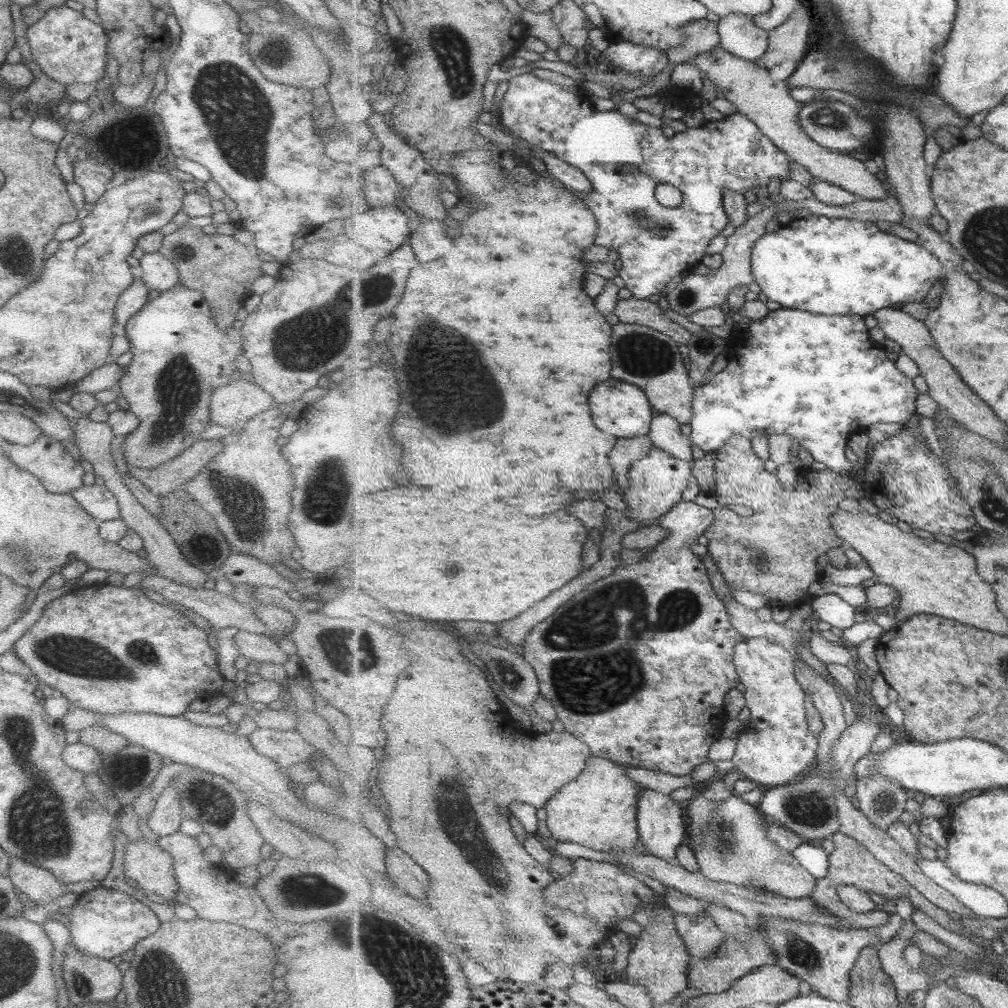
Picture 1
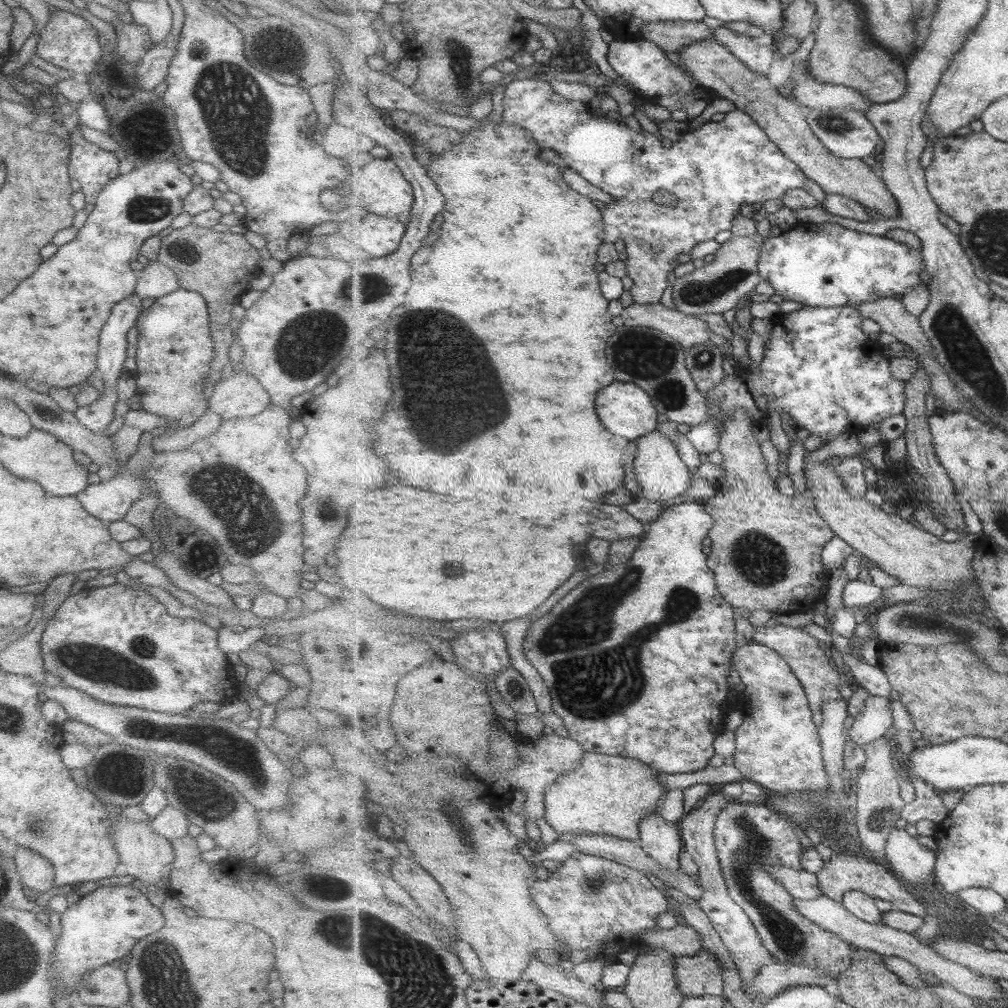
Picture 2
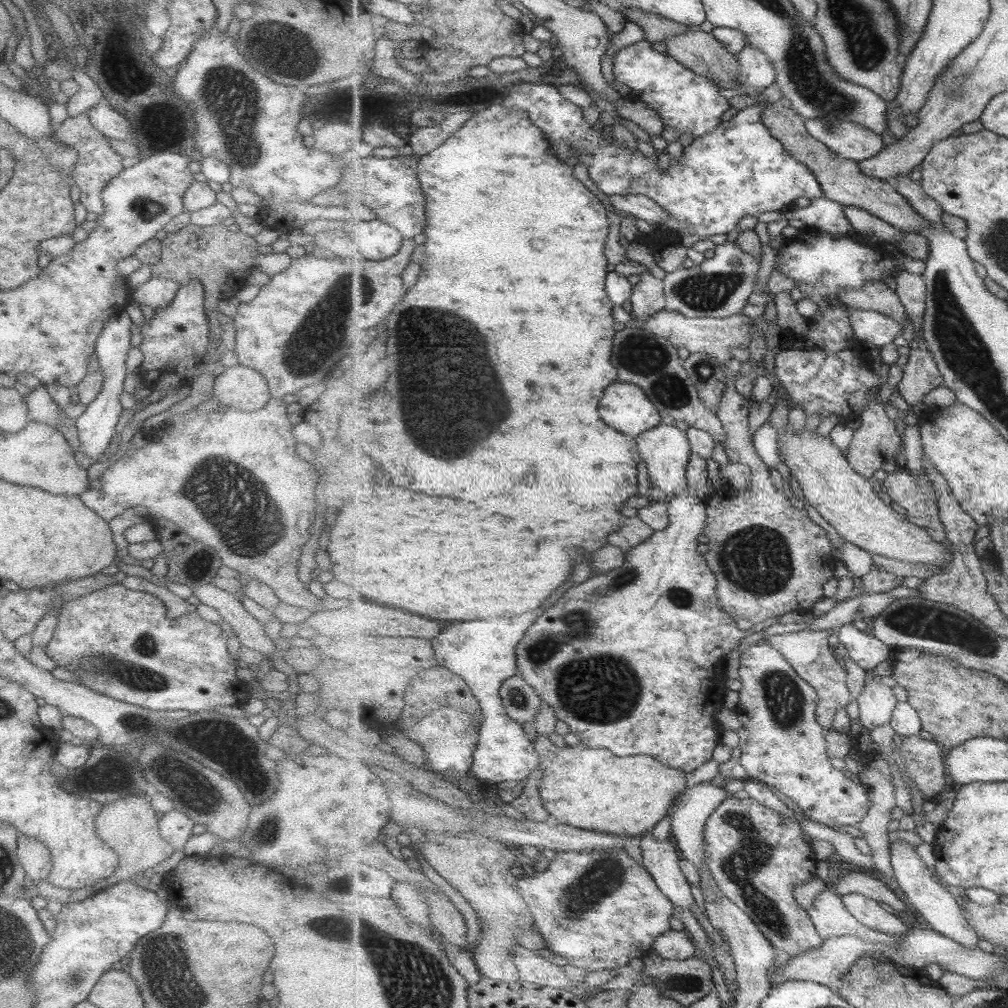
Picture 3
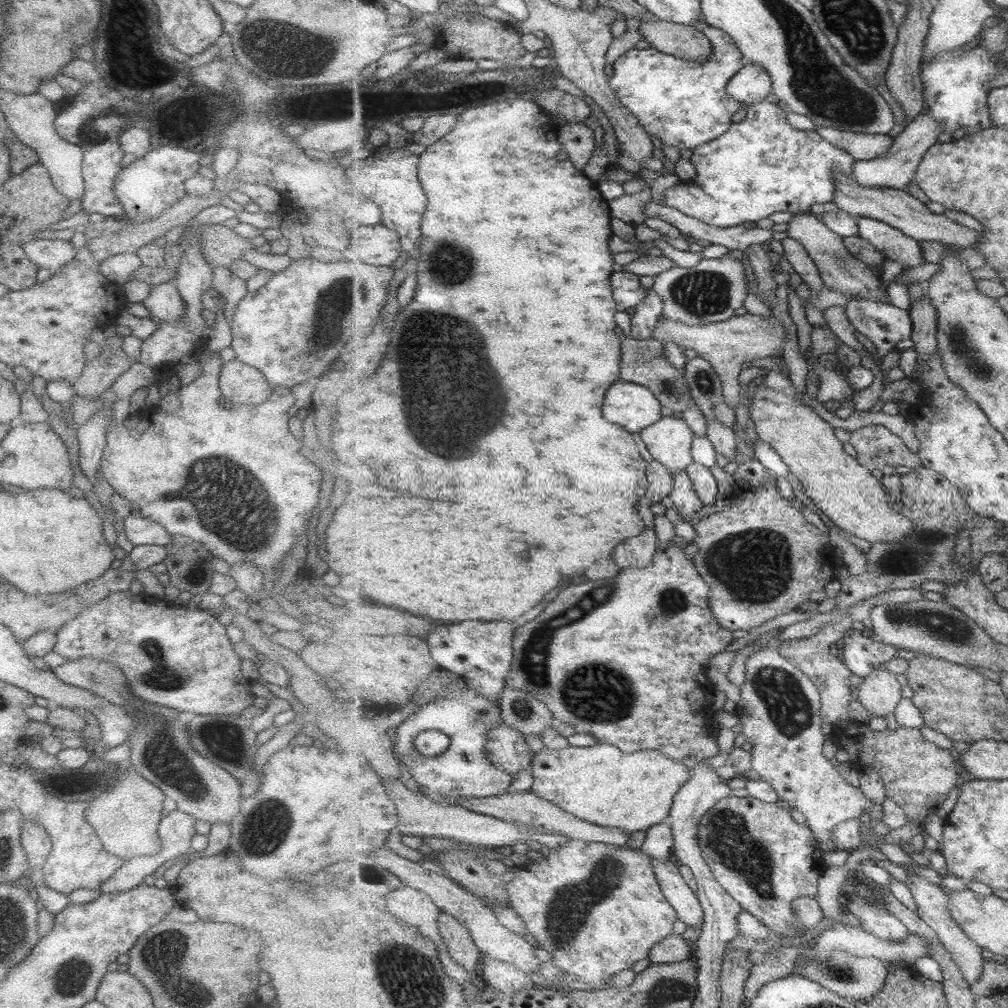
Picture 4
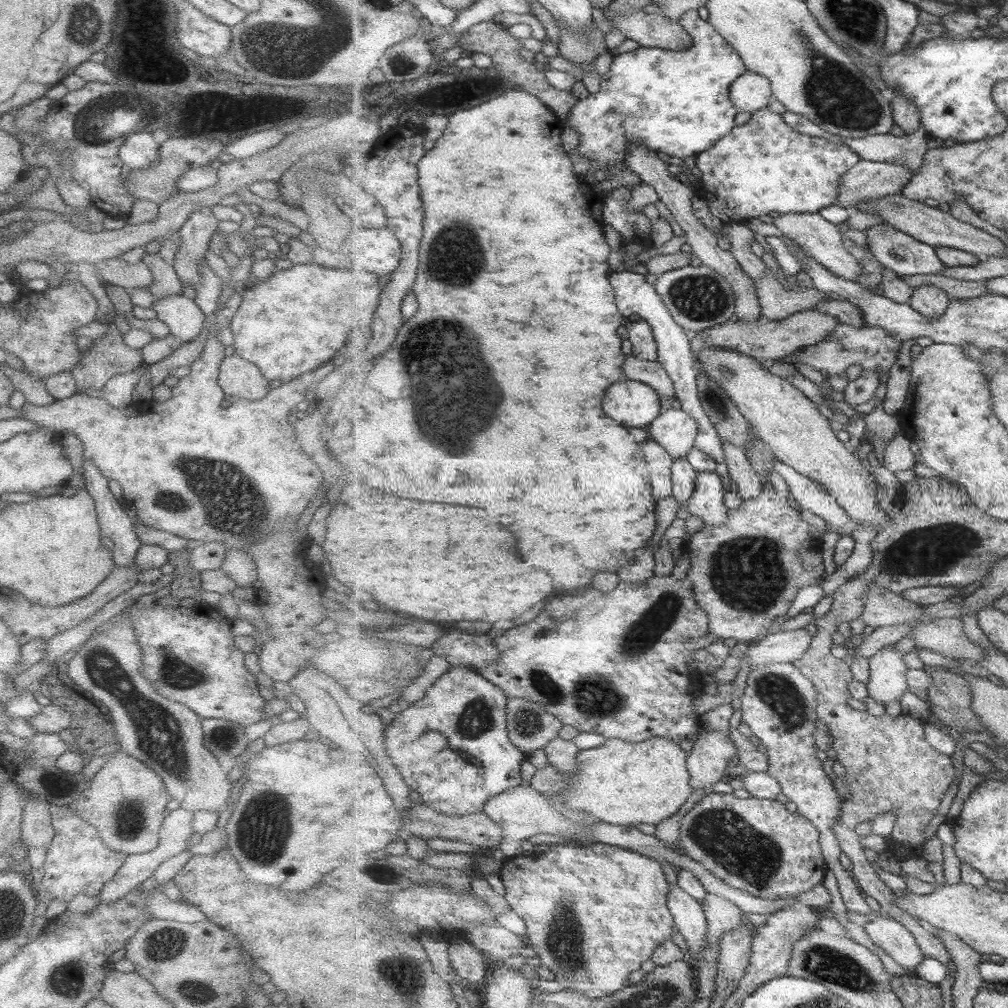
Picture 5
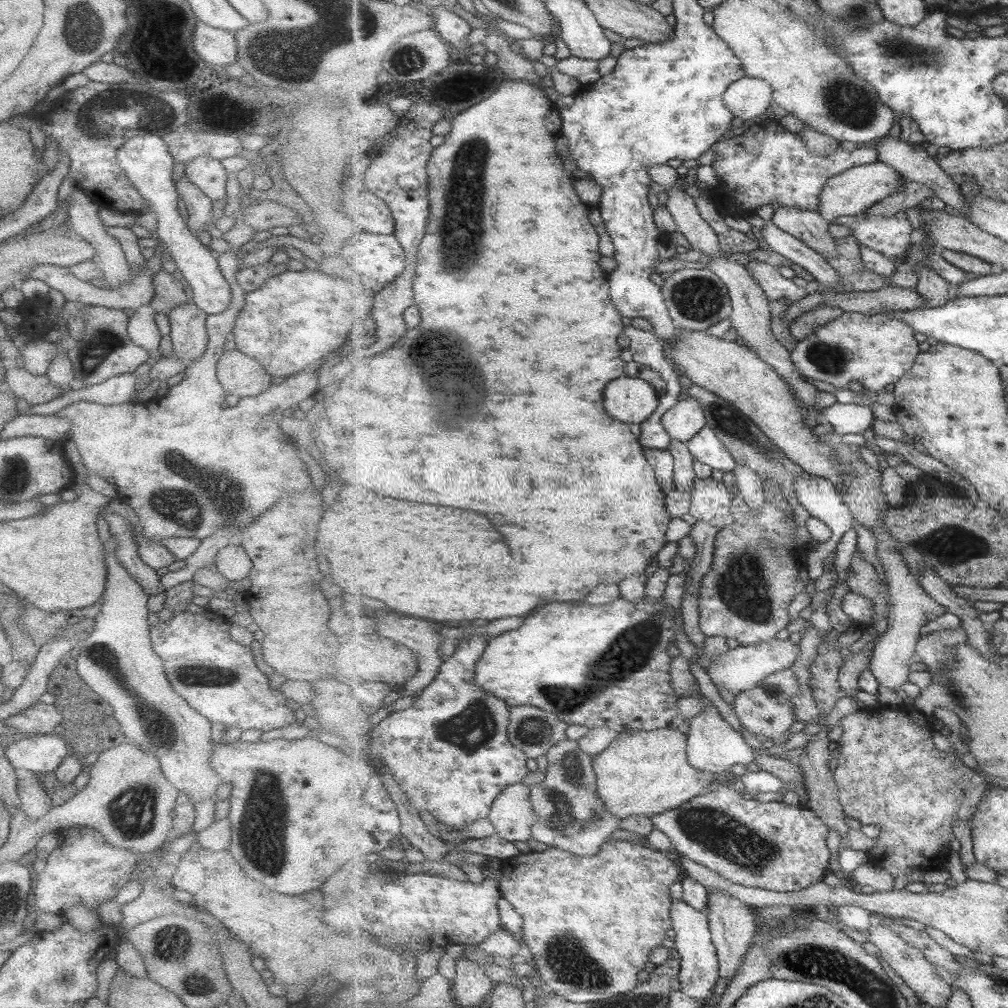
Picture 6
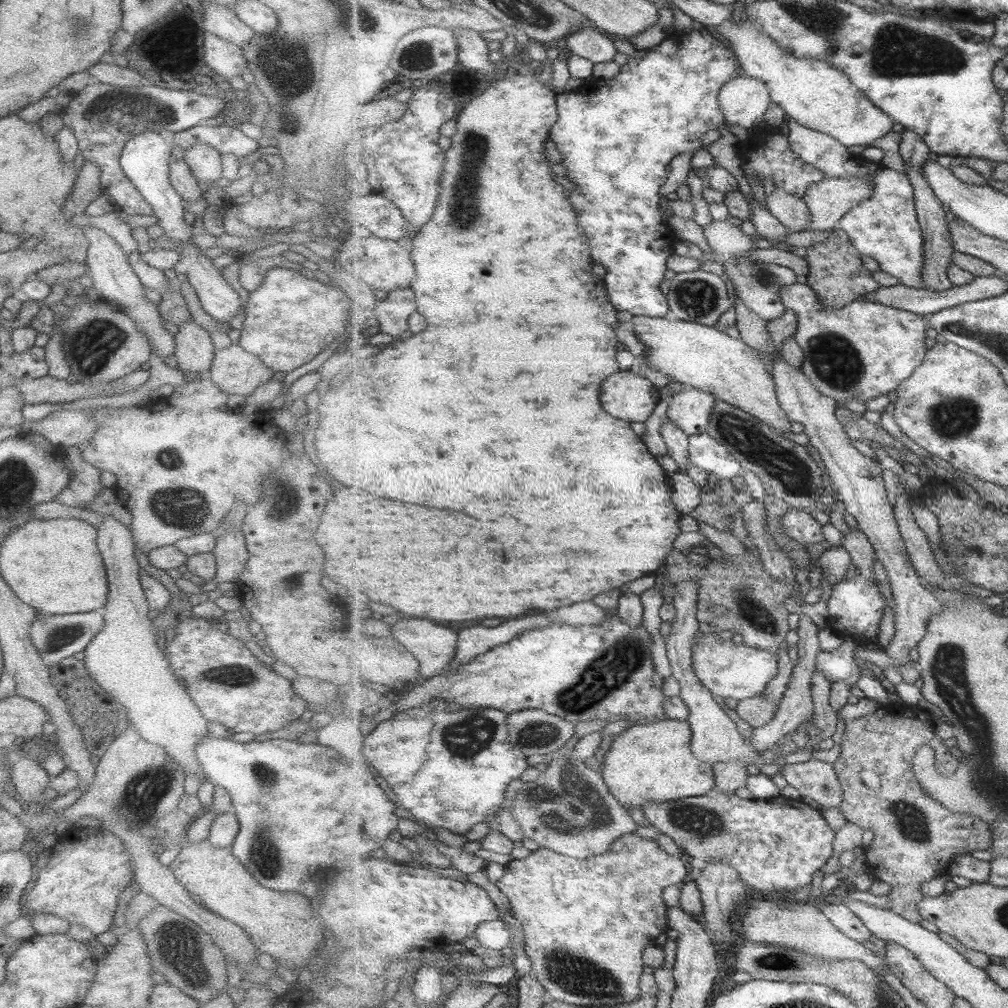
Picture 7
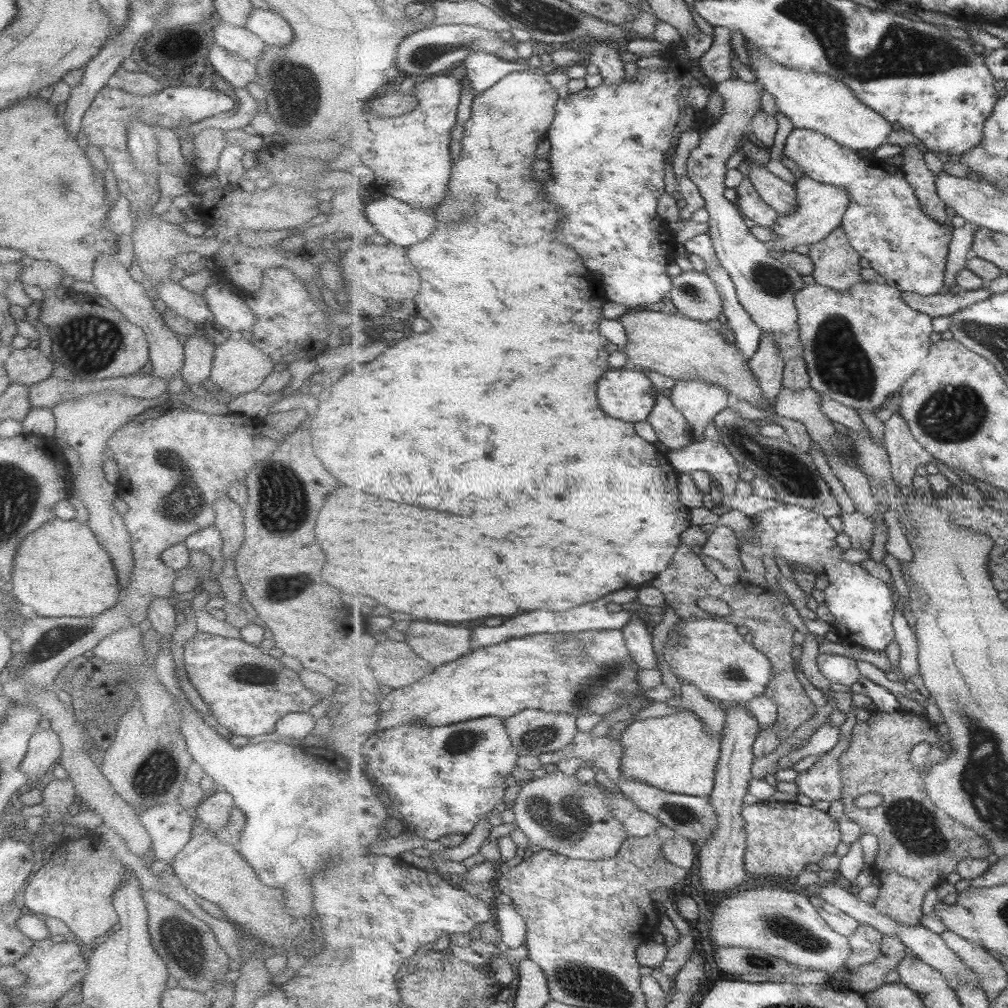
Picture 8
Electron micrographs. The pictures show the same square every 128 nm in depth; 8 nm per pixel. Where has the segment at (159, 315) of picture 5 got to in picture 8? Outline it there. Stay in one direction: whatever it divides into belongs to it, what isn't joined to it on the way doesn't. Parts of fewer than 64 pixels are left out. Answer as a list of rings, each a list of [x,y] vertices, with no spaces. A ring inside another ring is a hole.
[[[199,334],[186,337],[182,344],[184,357],[179,372],[185,383],[201,385],[204,380],[209,380],[214,344]]]

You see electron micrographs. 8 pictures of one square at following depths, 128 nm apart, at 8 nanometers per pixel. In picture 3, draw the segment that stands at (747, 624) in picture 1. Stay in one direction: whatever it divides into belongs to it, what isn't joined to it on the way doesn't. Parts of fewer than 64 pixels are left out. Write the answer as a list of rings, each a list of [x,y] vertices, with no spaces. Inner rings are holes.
[[[805,630],[790,634],[779,634],[767,638],[771,646],[775,647],[791,663],[791,666],[816,690],[818,699],[816,713],[818,721],[825,730],[831,729],[833,722],[838,720],[837,713],[847,706],[852,699],[847,688],[847,670],[841,659],[829,648],[830,633],[826,631],[813,632]]]

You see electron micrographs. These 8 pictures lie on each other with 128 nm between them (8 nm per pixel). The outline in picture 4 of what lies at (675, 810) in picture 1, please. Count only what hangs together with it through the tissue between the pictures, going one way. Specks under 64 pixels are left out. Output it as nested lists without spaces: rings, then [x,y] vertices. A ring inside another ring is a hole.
[[[652,858],[654,873],[667,900],[675,907],[678,918],[687,926],[704,922],[704,908],[697,893],[688,885],[681,874],[679,863],[674,858],[659,860]]]

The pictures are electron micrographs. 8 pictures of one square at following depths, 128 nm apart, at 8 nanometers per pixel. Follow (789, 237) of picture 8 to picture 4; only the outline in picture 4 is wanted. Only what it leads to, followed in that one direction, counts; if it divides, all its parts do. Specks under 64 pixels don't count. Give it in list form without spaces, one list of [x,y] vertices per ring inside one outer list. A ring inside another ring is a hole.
[[[925,108],[919,116],[898,129],[893,148],[875,160],[857,161],[853,169],[853,176],[863,186],[892,189],[905,189],[911,180],[916,178],[919,165],[922,164],[926,153],[937,143],[937,138],[943,134],[944,126]]]

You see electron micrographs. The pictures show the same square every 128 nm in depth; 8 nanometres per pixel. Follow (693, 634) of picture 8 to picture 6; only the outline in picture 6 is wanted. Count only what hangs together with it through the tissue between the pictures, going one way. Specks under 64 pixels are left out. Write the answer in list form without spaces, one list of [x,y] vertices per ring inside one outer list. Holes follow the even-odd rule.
[[[774,638],[773,641],[754,645],[739,644],[738,647],[731,649],[729,652],[716,656],[706,672],[715,686],[726,688],[737,696],[746,690],[754,689],[758,682],[765,680],[769,675],[792,668],[799,660],[801,651],[800,643],[795,644],[789,639]]]

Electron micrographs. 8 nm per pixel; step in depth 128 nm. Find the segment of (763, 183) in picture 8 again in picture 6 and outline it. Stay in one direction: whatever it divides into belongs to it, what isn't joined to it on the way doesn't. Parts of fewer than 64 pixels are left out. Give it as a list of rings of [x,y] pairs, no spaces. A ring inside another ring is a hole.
[[[779,205],[772,220],[781,230],[796,236],[826,259],[836,257],[838,244],[830,233],[832,223],[819,211]]]

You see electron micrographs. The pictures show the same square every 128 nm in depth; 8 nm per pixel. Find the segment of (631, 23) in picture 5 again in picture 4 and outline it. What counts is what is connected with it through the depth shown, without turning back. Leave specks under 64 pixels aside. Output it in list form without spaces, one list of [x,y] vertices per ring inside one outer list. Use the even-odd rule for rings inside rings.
[[[668,21],[641,24],[643,40],[656,50],[674,54],[677,58],[705,62],[713,53],[713,44],[695,26],[684,26]]]

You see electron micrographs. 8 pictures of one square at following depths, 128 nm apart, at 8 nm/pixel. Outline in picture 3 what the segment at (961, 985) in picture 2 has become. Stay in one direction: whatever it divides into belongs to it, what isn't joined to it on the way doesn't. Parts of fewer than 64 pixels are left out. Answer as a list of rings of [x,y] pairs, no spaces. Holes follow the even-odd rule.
[[[826,889],[825,892],[821,893],[811,906],[808,911],[810,917],[813,919],[819,934],[827,940],[829,938],[835,938],[836,936],[860,936],[866,942],[870,944],[876,944],[880,942],[881,944],[886,944],[886,946],[896,946],[903,935],[889,934],[884,932],[879,932],[866,924],[863,924],[860,920],[857,920],[851,911],[845,906],[844,900],[837,893],[831,891],[831,889]]]

